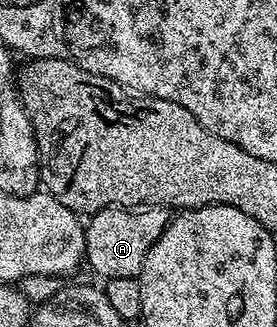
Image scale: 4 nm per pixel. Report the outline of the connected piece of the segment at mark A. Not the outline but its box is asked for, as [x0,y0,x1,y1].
[86,207,172,281]

